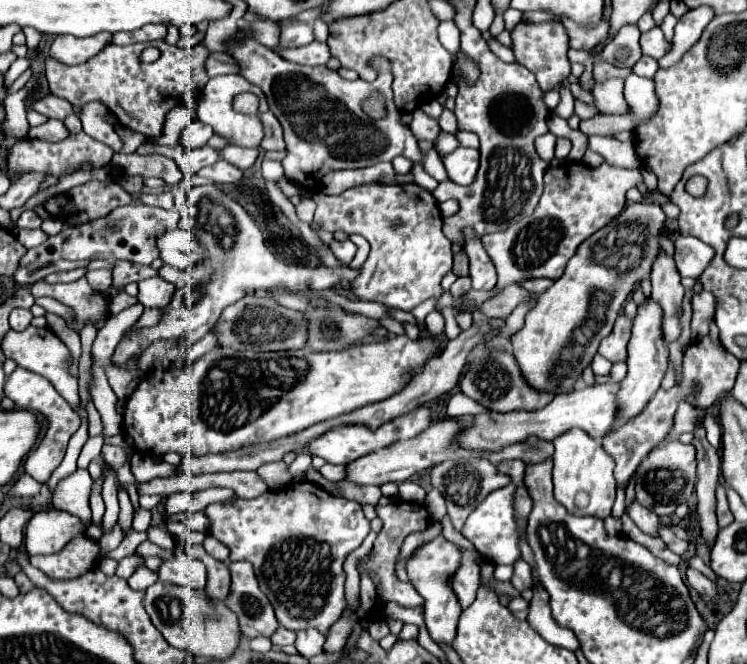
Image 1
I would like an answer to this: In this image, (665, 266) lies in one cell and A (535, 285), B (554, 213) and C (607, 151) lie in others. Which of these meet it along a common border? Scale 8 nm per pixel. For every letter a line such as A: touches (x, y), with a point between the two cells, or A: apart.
A: apart
B: apart
C: apart

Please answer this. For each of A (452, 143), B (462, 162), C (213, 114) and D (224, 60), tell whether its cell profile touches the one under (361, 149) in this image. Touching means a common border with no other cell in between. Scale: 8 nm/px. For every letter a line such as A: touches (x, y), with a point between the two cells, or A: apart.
A: touches (437, 152)
B: touches (445, 168)
C: touches (258, 86)
D: touches (235, 61)

